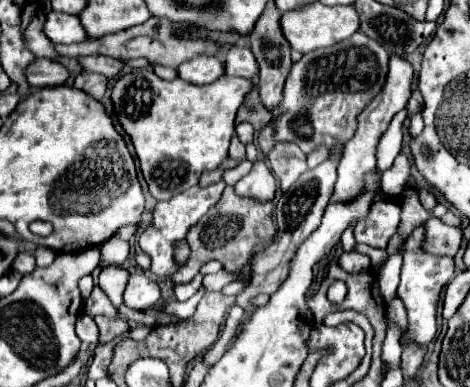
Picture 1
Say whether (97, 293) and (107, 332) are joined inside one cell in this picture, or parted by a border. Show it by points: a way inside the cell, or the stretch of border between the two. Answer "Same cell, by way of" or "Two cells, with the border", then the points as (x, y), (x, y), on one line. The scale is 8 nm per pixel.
Two cells, with the border (92, 318), (97, 315), (108, 315), (111, 317), (115, 317), (115, 315), (117, 314)

